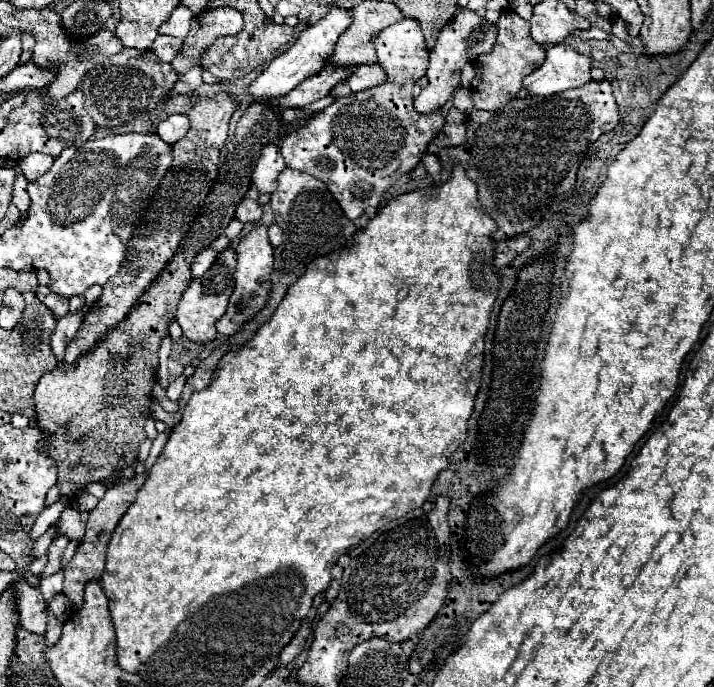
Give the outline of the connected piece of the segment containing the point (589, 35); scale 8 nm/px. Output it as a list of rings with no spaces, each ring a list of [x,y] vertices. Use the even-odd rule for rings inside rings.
[[[595,27],[583,31],[576,30],[574,32],[574,35],[585,39],[596,39],[596,40],[610,40],[612,38],[611,34],[606,33],[605,31]]]

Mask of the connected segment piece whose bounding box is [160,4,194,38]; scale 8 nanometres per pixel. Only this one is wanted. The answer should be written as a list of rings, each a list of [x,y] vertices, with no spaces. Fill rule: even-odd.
[[[180,4],[168,22],[164,22],[160,26],[160,34],[170,34],[170,36],[178,36],[178,38],[184,38],[190,30],[190,20],[192,20],[192,12],[188,8],[184,8],[184,4]]]

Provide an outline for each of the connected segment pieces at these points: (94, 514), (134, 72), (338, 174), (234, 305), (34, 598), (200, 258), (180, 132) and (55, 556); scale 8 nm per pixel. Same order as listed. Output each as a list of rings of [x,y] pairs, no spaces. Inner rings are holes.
[[[138,474],[134,478],[122,478],[118,484],[110,486],[104,494],[104,498],[98,502],[98,506],[94,510],[90,510],[90,518],[86,522],[86,536],[82,540],[82,544],[78,546],[74,558],[70,560],[70,564],[64,568],[64,594],[72,600],[74,606],[80,608],[82,600],[84,600],[84,584],[92,578],[100,580],[102,570],[104,570],[104,562],[106,562],[106,546],[108,540],[118,524],[118,520],[122,518],[122,514],[128,510],[128,506],[134,502],[136,492],[140,490],[140,486],[144,484],[146,474]]]
[[[124,48],[116,56],[108,56],[106,62],[94,70],[90,70],[80,88],[86,96],[84,108],[92,116],[98,128],[118,128],[126,124],[134,124],[136,120],[150,120],[152,110],[162,104],[176,84],[178,74],[170,68],[170,64],[156,60],[150,50]]]
[[[404,16],[396,24],[384,28],[376,36],[374,46],[378,64],[386,72],[386,82],[338,98],[306,124],[292,130],[280,144],[286,166],[322,180],[350,220],[360,218],[370,206],[378,208],[386,190],[400,176],[418,166],[428,142],[444,126],[442,108],[430,114],[420,114],[414,108],[412,86],[426,76],[428,68],[428,48],[418,20]]]
[[[256,226],[250,234],[246,234],[240,244],[236,246],[236,254],[238,254],[238,270],[236,270],[236,286],[234,292],[230,296],[230,304],[228,310],[224,312],[224,316],[216,322],[216,330],[224,336],[232,336],[236,334],[242,324],[246,320],[250,320],[268,300],[268,292],[270,292],[270,284],[268,278],[272,274],[272,266],[274,266],[274,252],[272,252],[272,244],[268,240],[268,226]]]
[[[26,580],[14,584],[20,594],[18,610],[20,610],[20,626],[28,632],[44,634],[46,632],[46,602],[42,598],[40,588],[32,588]]]
[[[206,248],[204,252],[200,252],[200,254],[196,256],[196,260],[192,262],[192,276],[194,276],[194,278],[196,278],[196,276],[202,276],[202,274],[212,266],[214,258],[216,258],[216,252],[210,250],[210,248]]]
[[[174,114],[174,116],[168,116],[164,122],[158,124],[156,132],[160,134],[160,138],[168,140],[170,144],[174,144],[176,140],[182,140],[190,130],[190,120],[182,114]]]
[[[64,536],[57,537],[56,540],[50,544],[50,548],[48,548],[48,564],[46,564],[44,572],[40,574],[40,578],[50,576],[50,574],[54,574],[54,572],[60,570],[60,558],[62,558],[62,552],[64,552],[66,544],[69,544],[69,540]]]

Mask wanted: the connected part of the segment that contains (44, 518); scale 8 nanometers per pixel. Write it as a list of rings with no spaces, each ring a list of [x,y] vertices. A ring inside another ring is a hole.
[[[56,502],[56,504],[52,504],[50,508],[46,508],[46,510],[42,510],[42,514],[36,518],[36,522],[34,522],[34,526],[32,526],[32,530],[30,530],[30,538],[32,540],[36,540],[36,538],[40,538],[46,530],[48,530],[48,526],[60,516],[60,512],[66,508],[66,504],[62,504],[62,502]]]

